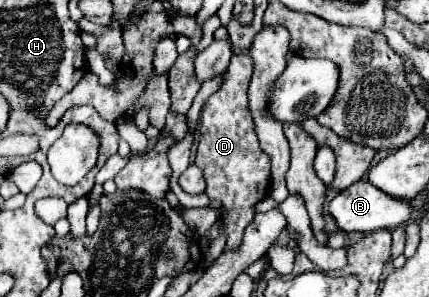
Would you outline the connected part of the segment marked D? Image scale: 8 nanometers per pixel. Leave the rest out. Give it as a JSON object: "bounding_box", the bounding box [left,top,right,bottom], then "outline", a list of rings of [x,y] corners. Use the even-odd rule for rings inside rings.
{"bounding_box":[196,55,270,251],"outline":[[[232,55],[222,87],[206,101],[200,115],[200,145],[196,153],[196,165],[204,171],[206,195],[210,199],[222,201],[222,207],[226,209],[226,215],[222,217],[228,233],[226,251],[240,247],[244,229],[252,223],[254,217],[252,205],[268,197],[270,183],[270,159],[258,145],[254,119],[248,107],[250,71],[250,55]]]}

